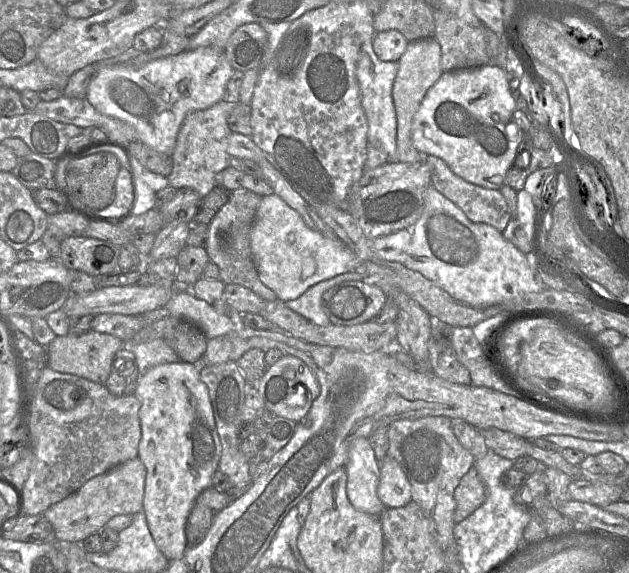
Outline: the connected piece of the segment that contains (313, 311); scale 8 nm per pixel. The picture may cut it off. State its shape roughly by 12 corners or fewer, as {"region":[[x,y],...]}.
{"region":[[355,271],[309,287],[285,304],[320,327],[331,323],[321,304],[323,294],[345,281],[363,281]]}

